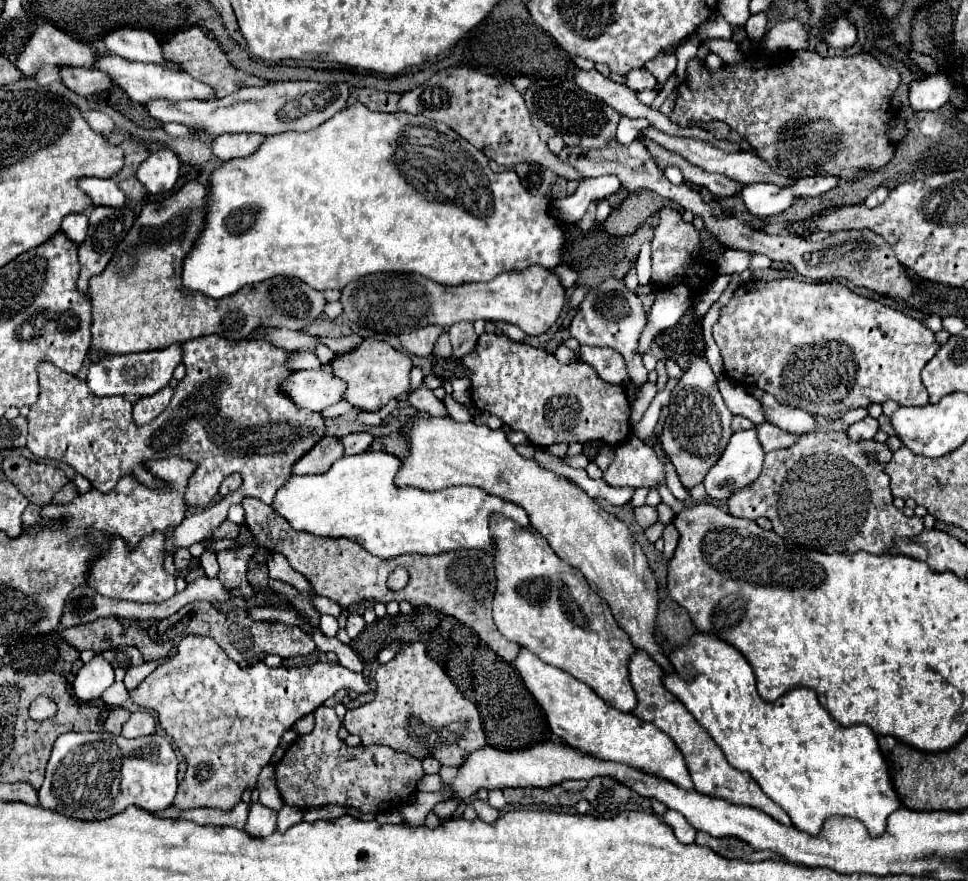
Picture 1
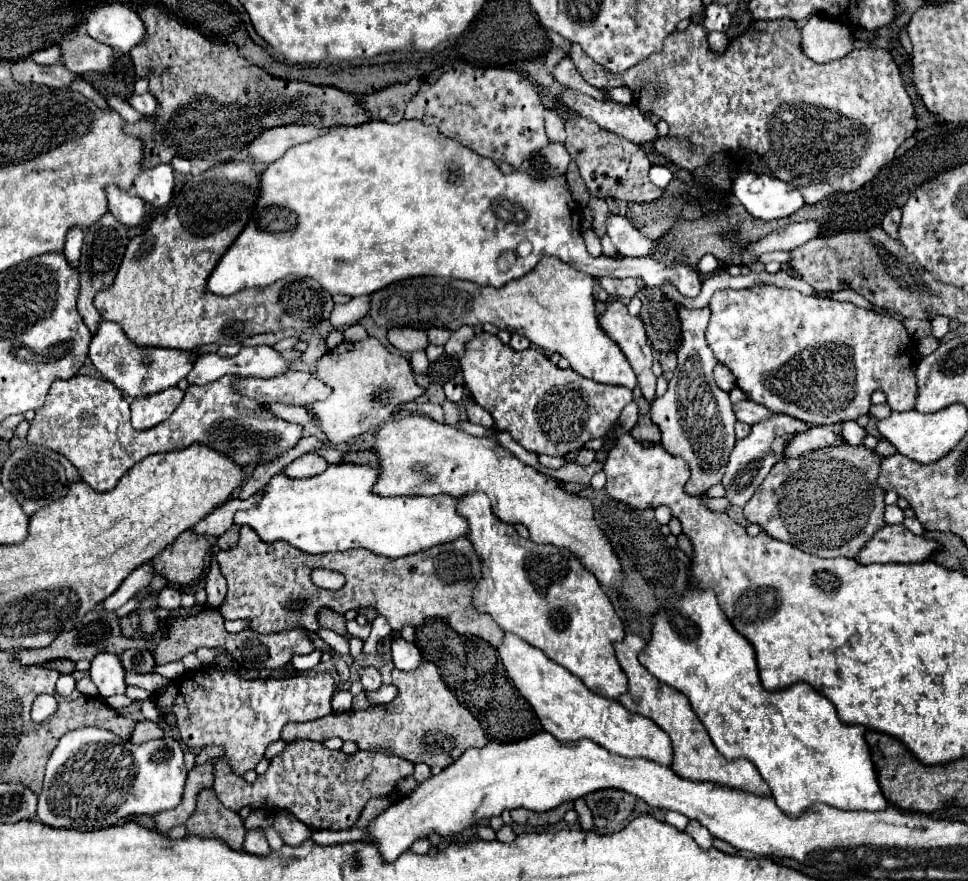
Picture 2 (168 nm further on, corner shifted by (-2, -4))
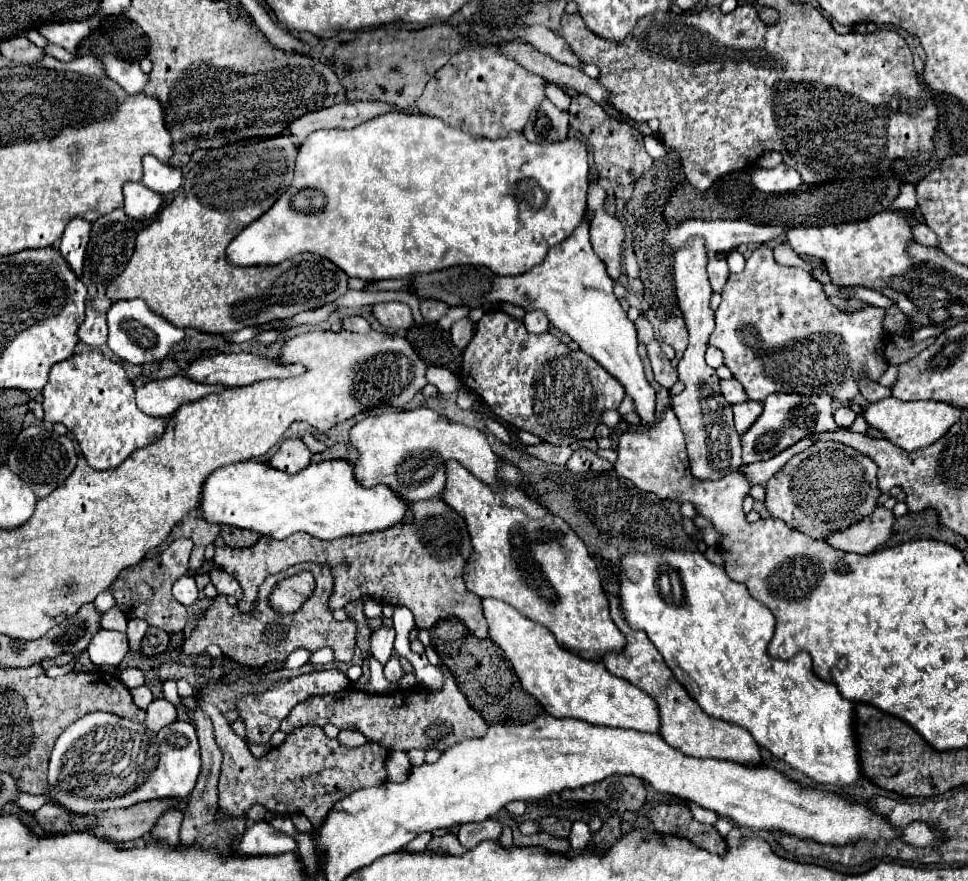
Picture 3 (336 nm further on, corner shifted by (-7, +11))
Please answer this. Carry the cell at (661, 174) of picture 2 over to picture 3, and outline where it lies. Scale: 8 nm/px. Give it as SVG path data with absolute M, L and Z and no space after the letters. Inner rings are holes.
M647 135L647 137L645 137L645 149L647 149L647 153L649 153L653 159L665 157L665 147L663 147L663 143L661 143L657 137L653 137L653 135Z

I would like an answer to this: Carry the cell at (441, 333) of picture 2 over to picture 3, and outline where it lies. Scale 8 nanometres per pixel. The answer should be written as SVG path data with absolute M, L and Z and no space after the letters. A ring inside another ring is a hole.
M421 299L419 303L421 303L421 315L425 317L425 321L439 321L447 311L447 305L443 301Z

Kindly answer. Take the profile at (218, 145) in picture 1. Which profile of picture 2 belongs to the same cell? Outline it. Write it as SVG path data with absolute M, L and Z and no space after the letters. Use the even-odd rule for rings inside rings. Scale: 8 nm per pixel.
M276 126L260 132L250 144L244 146L250 160L256 164L270 164L278 160L288 148L308 142L322 134L322 128L316 126Z

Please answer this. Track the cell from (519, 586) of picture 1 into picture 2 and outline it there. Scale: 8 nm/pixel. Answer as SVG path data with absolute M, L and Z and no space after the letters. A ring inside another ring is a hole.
M482 492L460 498L458 508L458 512L470 522L468 538L482 558L482 580L480 584L476 584L472 596L472 604L476 604L476 610L490 614L504 632L510 632L524 642L540 648L556 664L578 676L592 692L610 700L620 700L620 696L628 692L628 680L616 660L614 644L624 640L626 632L622 620L612 608L612 602L608 600L596 578L588 570L584 570L584 566L572 556L572 552L552 546L540 546L534 544L530 538L522 538L512 524L502 522L490 508L490 500Z

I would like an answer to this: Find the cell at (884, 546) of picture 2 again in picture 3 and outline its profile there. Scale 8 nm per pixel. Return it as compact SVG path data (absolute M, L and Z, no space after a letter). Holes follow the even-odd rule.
M877 507L869 517L849 525L847 529L839 529L825 535L823 541L839 551L865 555L889 541L893 533L893 521L895 517L891 511L887 511L885 507Z

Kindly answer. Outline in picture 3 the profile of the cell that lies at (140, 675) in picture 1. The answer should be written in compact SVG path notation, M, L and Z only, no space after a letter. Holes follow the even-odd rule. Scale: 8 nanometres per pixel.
M129 667L129 669L121 671L121 673L119 673L119 679L121 679L129 689L139 687L139 685L143 685L143 683L145 683L143 671L141 671L141 669L135 669L135 667Z

